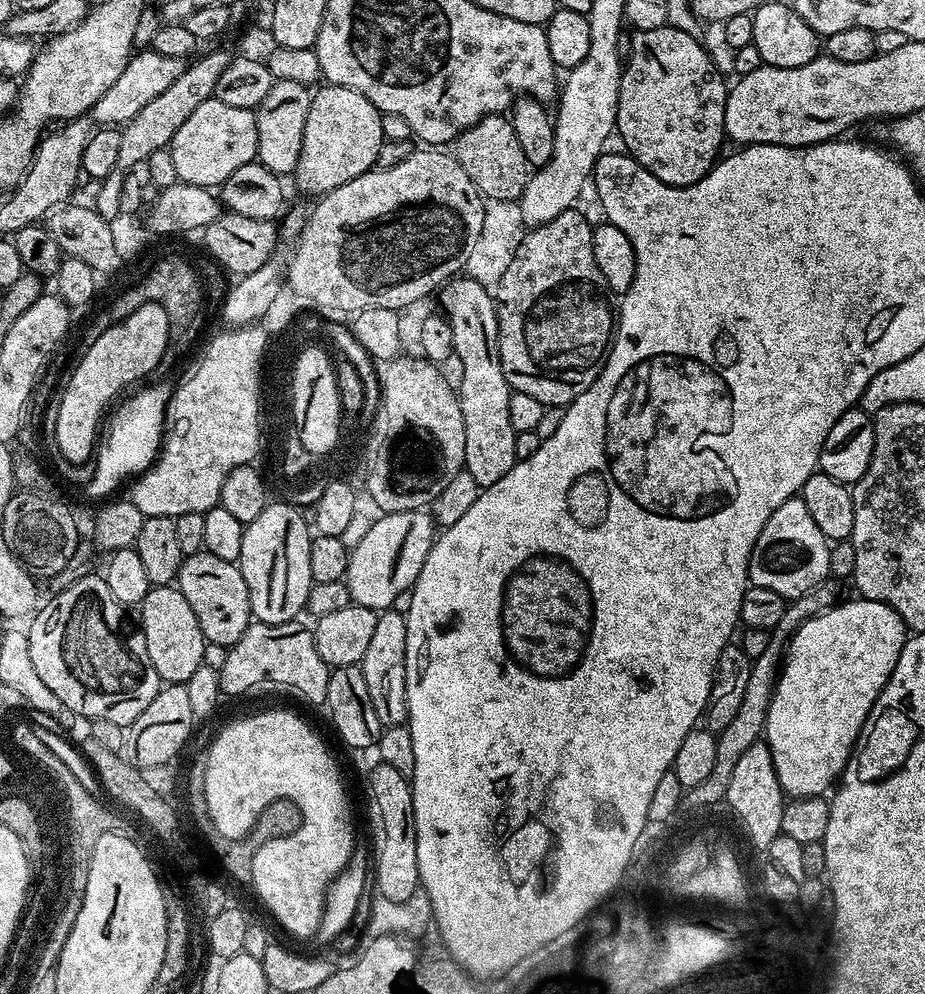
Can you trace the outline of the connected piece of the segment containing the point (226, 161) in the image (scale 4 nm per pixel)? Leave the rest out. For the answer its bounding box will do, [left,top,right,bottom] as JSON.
[174,98,258,190]

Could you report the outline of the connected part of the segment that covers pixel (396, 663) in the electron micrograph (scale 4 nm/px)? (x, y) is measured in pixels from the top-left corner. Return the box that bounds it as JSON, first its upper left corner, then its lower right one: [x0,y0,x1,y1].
[359,610,408,729]

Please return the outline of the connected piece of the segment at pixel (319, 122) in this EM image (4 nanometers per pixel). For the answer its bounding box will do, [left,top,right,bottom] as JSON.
[294,83,385,198]

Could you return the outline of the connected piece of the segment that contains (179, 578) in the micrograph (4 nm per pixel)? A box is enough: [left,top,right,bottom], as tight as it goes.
[174,550,253,648]

